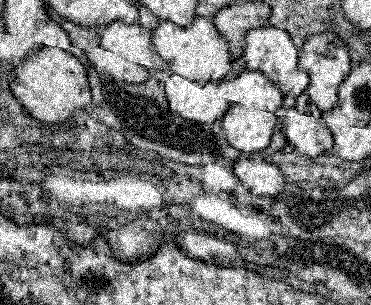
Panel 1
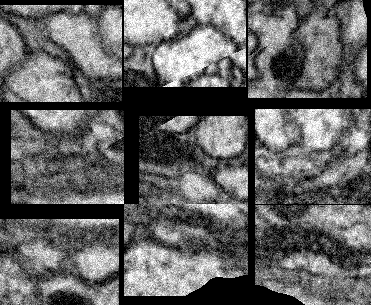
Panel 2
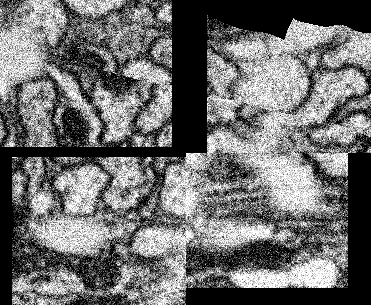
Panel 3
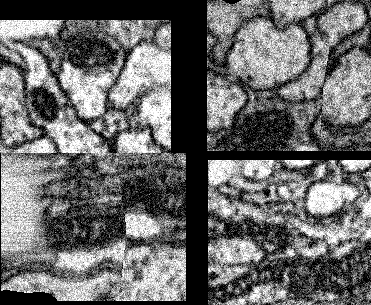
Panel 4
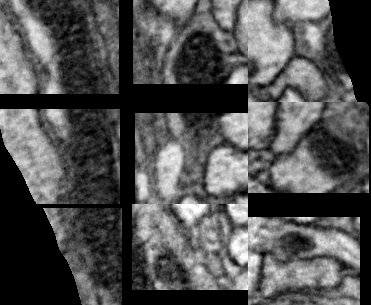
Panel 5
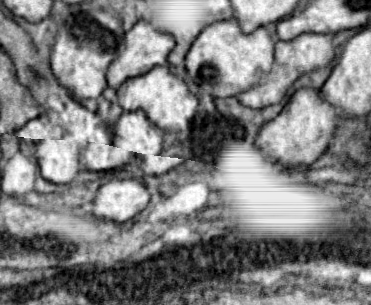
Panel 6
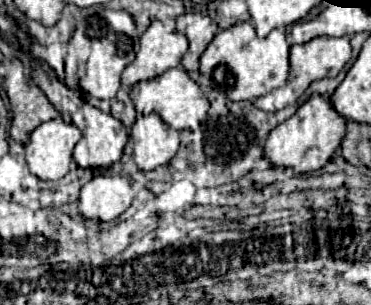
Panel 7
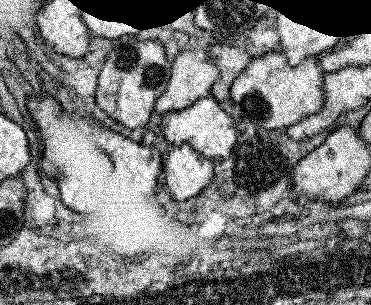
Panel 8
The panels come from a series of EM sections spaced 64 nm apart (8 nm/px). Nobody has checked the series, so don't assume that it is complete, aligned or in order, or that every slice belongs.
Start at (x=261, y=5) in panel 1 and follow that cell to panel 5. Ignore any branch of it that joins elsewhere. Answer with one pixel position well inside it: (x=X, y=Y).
(x=302, y=75)

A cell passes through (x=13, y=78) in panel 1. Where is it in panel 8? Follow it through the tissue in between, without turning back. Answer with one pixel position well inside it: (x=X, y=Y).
(x=333, y=172)

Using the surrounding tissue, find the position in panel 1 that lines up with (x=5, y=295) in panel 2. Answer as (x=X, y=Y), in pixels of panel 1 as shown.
(x=34, y=267)

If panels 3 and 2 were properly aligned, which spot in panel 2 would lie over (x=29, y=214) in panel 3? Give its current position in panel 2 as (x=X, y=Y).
(x=365, y=152)

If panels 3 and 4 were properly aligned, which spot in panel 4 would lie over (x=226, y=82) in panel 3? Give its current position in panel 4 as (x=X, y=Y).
(x=228, y=31)

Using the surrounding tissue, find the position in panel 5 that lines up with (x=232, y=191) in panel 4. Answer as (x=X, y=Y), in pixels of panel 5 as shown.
(x=229, y=283)

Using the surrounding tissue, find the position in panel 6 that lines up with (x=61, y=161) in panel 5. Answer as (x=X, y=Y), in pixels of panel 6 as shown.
(x=219, y=287)

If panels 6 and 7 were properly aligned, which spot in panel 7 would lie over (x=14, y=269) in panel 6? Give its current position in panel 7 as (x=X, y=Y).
(x=1, y=266)

